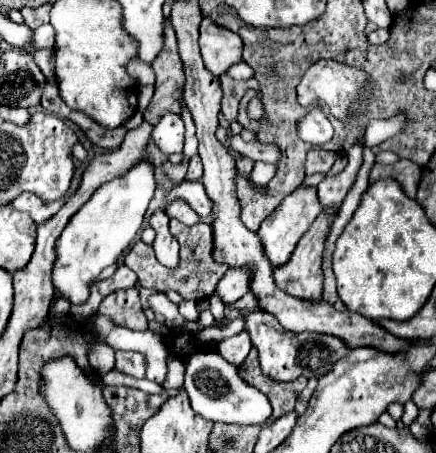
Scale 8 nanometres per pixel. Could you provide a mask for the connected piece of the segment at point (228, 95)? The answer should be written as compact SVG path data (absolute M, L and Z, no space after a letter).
M220 75L218 77L220 85L222 85L222 115L228 123L232 123L236 119L236 113L238 113L238 103L244 95L246 89L256 89L258 87L258 81L256 79L248 79L248 81L234 81L230 79L228 75Z

